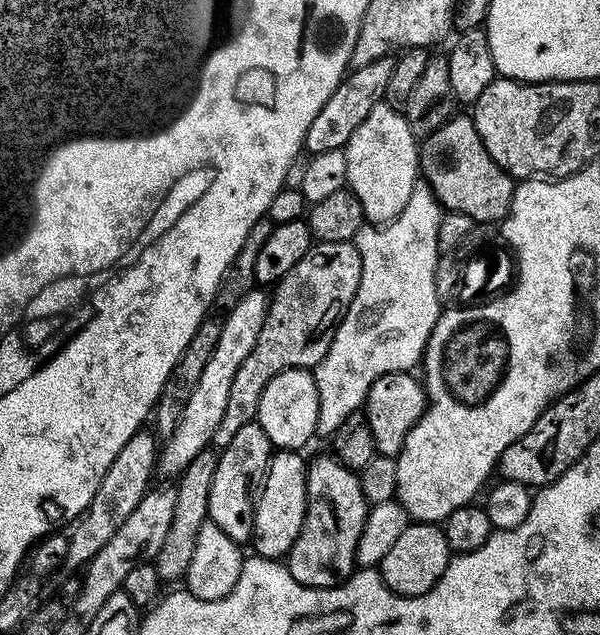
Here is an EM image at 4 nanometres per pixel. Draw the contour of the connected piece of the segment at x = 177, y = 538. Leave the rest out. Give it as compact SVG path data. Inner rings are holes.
M207 448L177 475L176 485L176 512L172 512L172 525L168 527L168 536L164 539L160 552L155 556L153 565L162 578L163 583L170 584L177 580L185 579L188 564L192 564L192 555L196 548L196 536L200 528L208 520L208 492L212 492L212 476L216 476L218 454L213 449Z

